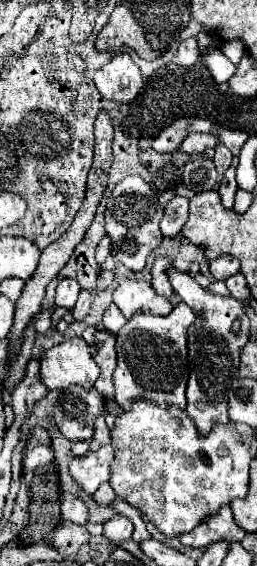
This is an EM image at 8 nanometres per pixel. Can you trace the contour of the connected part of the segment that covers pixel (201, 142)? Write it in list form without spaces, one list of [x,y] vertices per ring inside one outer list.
[[[194,133],[194,135],[188,135],[188,137],[184,139],[182,151],[184,151],[184,153],[190,153],[190,155],[194,155],[194,153],[204,153],[208,147],[216,149],[218,143],[220,143],[220,139],[214,137],[214,135],[210,135],[210,133],[208,133],[208,135],[198,135],[198,133]]]

